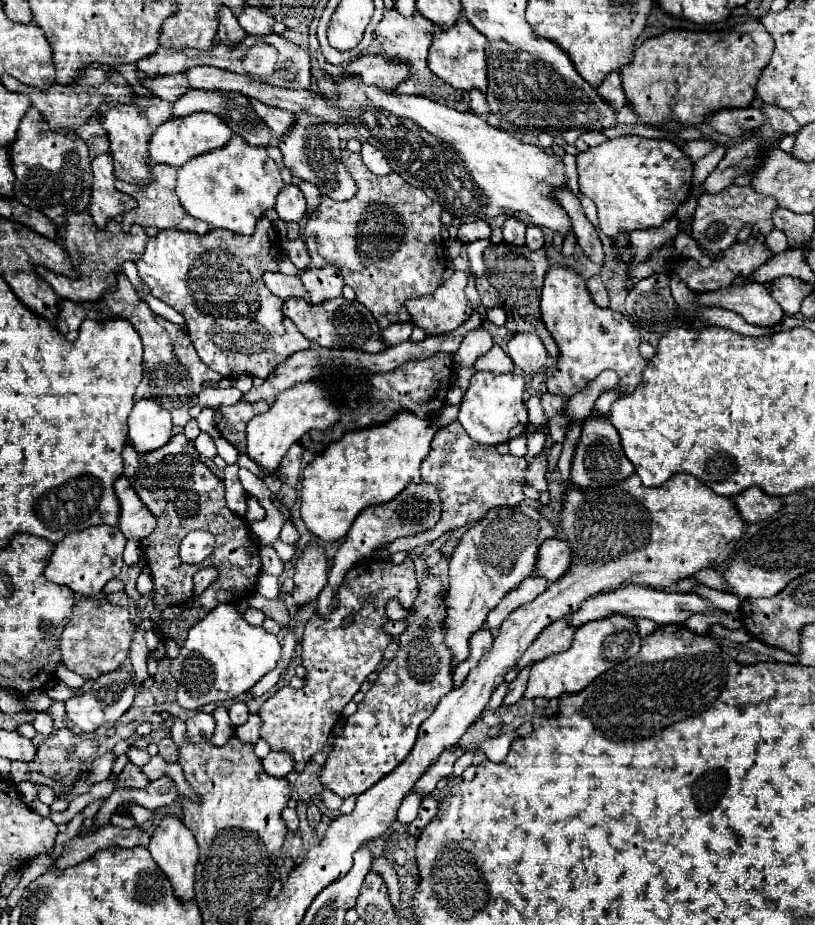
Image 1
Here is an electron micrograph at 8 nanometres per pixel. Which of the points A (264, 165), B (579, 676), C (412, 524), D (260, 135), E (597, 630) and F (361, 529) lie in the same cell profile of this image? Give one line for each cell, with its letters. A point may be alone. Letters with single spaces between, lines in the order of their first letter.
A
B E
C F
D

